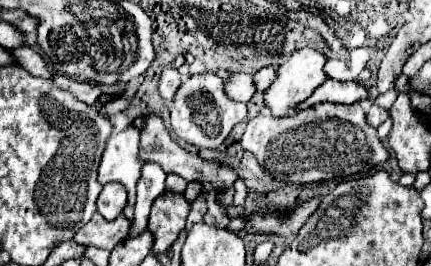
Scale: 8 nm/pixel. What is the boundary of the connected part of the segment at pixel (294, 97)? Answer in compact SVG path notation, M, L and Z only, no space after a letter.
M303 47L295 51L277 71L277 79L265 91L265 103L273 117L283 117L289 105L305 101L325 79L325 55L317 49Z

